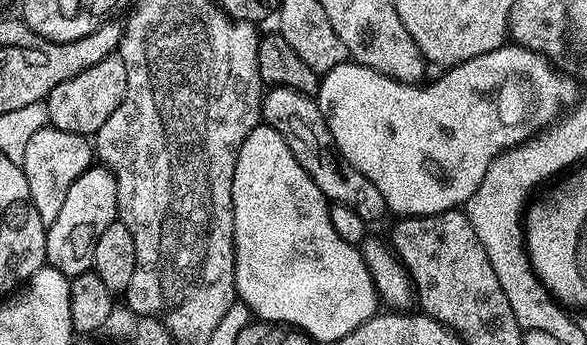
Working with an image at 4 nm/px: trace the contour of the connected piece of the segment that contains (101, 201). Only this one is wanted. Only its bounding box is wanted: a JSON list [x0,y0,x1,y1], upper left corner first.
[47,166,118,278]

